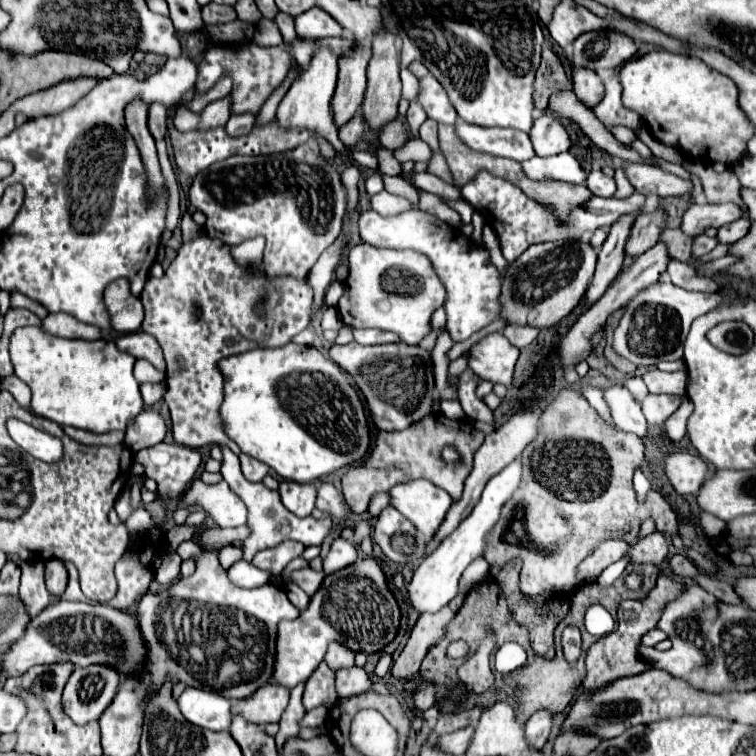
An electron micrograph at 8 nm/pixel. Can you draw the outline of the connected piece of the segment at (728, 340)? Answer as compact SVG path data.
M725 321L707 331L707 339L725 353L741 355L753 345L753 331L743 321Z

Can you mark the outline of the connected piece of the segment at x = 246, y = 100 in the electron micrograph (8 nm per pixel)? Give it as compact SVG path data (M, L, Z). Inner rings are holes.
M217 43L217 49L209 49L201 63L197 75L197 91L207 93L219 79L231 77L233 91L231 91L231 113L253 113L257 115L269 95L287 79L289 71L297 67L295 79L301 75L303 67L283 51L283 47L259 47L255 43ZM233 55L233 57L231 57Z

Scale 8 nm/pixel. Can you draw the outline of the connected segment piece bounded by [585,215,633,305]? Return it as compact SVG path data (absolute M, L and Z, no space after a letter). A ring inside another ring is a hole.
M621 217L617 223L611 225L609 235L603 243L603 247L599 249L599 259L597 259L597 269L593 275L593 281L585 293L585 303L593 305L609 287L609 283L619 275L621 267L623 267L623 247L625 247L625 239L629 237L629 227L633 223L633 217Z

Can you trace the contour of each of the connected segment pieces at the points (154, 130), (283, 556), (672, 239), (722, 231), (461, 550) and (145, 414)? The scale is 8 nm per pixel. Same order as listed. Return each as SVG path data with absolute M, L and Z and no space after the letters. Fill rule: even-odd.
M153 103L151 107L149 107L149 131L151 131L151 135L153 135L153 139L155 141L159 141L159 139L165 139L167 137L167 125L165 125L165 105L161 105L161 103Z
M283 541L275 547L263 549L253 557L253 565L261 571L267 571L273 577L279 577L285 565L303 553L303 545L297 541Z
M663 227L661 229L661 237L659 241L667 247L667 253L683 263L691 263L693 261L693 253L691 253L691 241L681 229L671 229L671 227Z
M737 219L735 223L729 223L729 225L725 225L725 227L719 227L719 231L717 231L717 241L731 245L731 243L739 241L741 237L745 237L747 231L749 231L749 221L747 221L747 219Z
M515 459L503 471L499 471L497 475L493 475L489 479L489 483L485 485L485 491L483 491L479 503L475 505L475 509L471 511L471 515L441 543L441 547L437 547L429 557L425 557L423 563L415 569L413 579L407 585L407 599L417 613L435 613L457 595L457 585L459 585L459 579L461 579L465 567L475 557L483 555L485 537L491 531L493 523L497 523L497 515L501 513L505 499L509 499L509 495L513 495L519 481L521 481L521 459Z
M147 407L137 415L137 419L133 419L133 423L129 423L125 433L125 447L131 451L153 447L163 441L165 431L163 417Z

